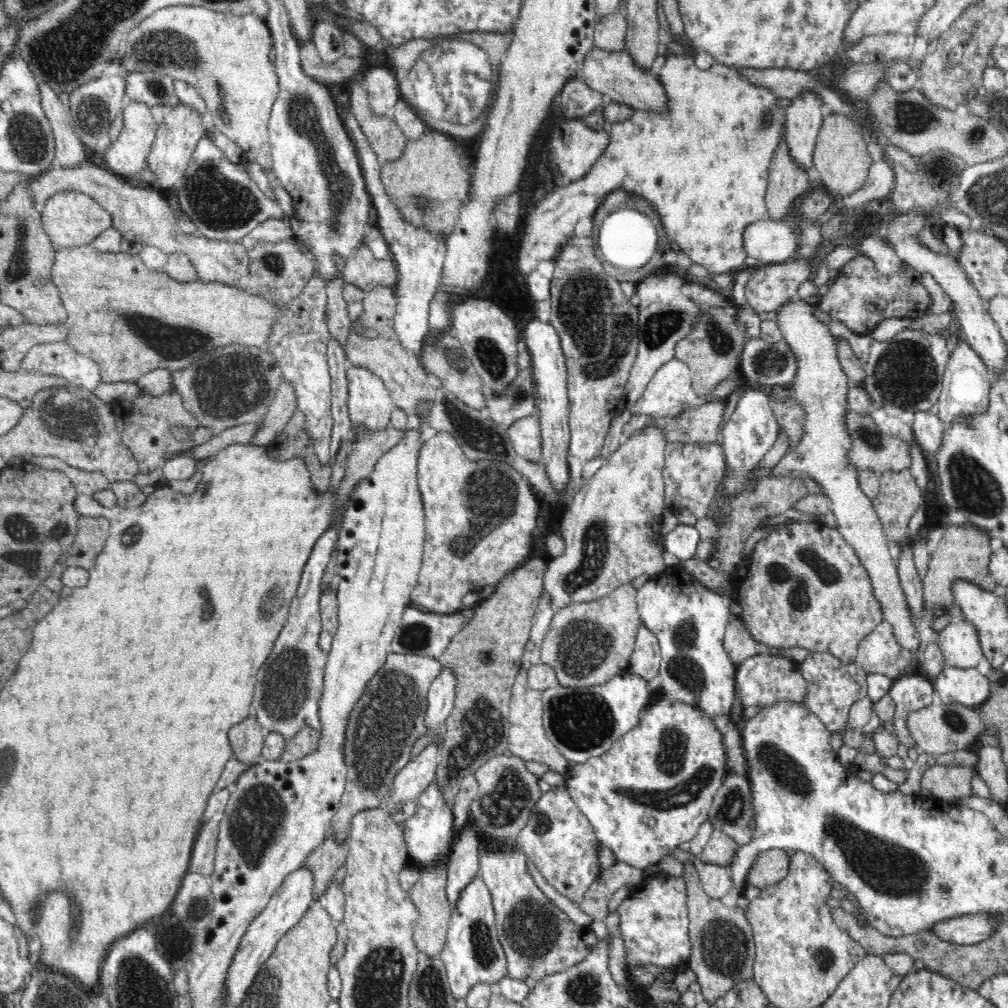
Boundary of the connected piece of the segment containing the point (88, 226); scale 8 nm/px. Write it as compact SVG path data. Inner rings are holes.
M78 191L57 192L42 206L42 226L54 247L92 245L100 232L112 227L112 215L98 201Z

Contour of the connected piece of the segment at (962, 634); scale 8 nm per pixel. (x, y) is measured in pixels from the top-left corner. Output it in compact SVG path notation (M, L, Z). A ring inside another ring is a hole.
M963 619L957 624L948 624L940 632L937 645L944 654L946 666L976 668L983 658L975 626Z

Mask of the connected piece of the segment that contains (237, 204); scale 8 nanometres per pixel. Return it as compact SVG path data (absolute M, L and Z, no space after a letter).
M204 132L202 138L190 156L190 163L184 178L177 189L178 211L185 212L190 220L196 225L196 234L204 238L216 238L216 240L240 242L257 224L269 218L282 218L282 207L268 199L258 189L256 182L253 182L241 163L233 164L226 159L224 153L212 143L211 136Z

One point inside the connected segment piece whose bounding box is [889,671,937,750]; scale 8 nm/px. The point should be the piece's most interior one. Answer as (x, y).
(910, 692)

